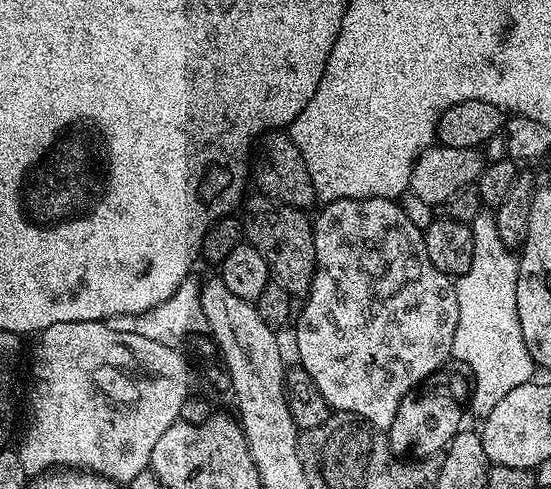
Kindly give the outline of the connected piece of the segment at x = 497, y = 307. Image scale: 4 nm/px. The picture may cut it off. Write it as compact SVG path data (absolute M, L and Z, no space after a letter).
M481 211L470 226L473 259L469 269L454 282L459 314L451 357L464 361L471 368L473 384L469 389L469 405L471 401L480 415L486 415L509 391L532 380L533 362L517 323L518 256L501 243L496 221L490 212Z

